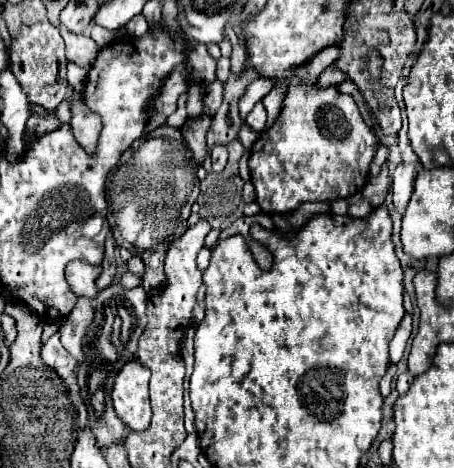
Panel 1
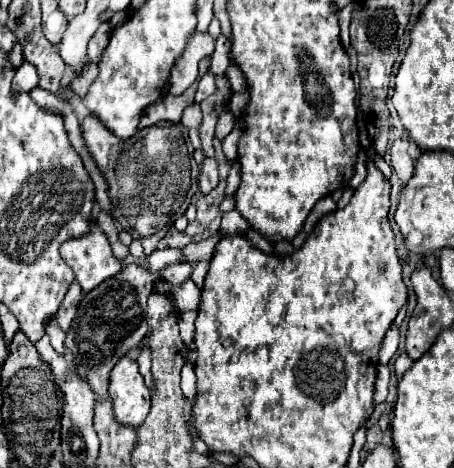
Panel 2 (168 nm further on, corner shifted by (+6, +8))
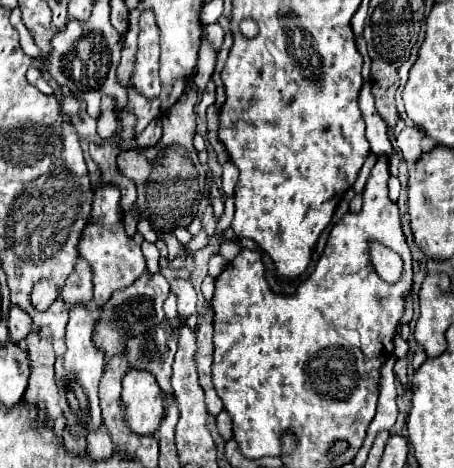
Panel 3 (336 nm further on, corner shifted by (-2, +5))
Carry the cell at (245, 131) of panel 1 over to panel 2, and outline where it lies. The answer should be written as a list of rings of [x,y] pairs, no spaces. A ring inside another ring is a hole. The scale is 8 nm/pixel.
[[[224,110],[216,124],[216,138],[224,140],[232,132],[232,126],[234,126],[234,114],[230,110]]]

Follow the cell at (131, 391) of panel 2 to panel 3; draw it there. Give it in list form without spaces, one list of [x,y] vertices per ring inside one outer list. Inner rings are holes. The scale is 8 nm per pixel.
[[[130,369],[122,381],[122,405],[128,427],[138,435],[152,435],[162,417],[162,391],[148,371]]]

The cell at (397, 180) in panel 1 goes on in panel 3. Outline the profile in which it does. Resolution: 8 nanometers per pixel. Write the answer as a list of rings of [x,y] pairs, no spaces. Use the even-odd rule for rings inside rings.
[[[404,127],[402,129],[402,133],[398,135],[398,145],[404,155],[404,161],[414,163],[420,159],[420,155],[422,155],[420,139],[422,139],[422,131],[418,127]]]

